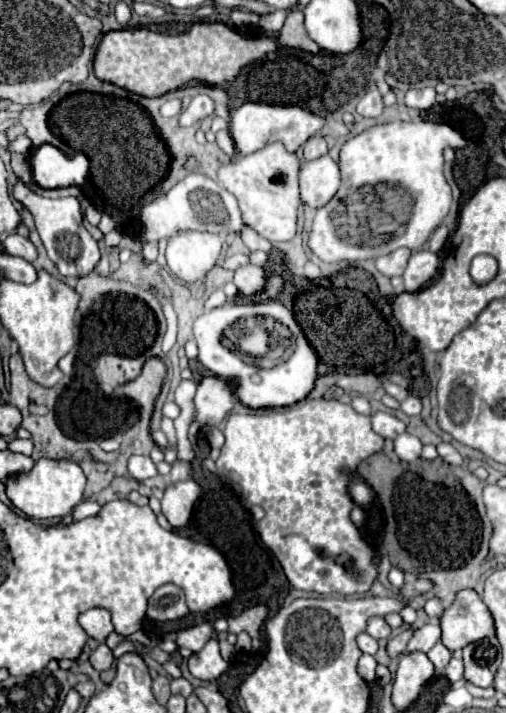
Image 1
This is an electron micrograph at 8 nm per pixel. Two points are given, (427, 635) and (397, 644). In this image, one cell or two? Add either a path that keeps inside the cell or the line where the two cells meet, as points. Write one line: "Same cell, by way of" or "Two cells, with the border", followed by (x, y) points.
Two cells, with the border (401, 655), (401, 653), (406, 649), (408, 642), (412, 639), (412, 636), (415, 634), (416, 626)

